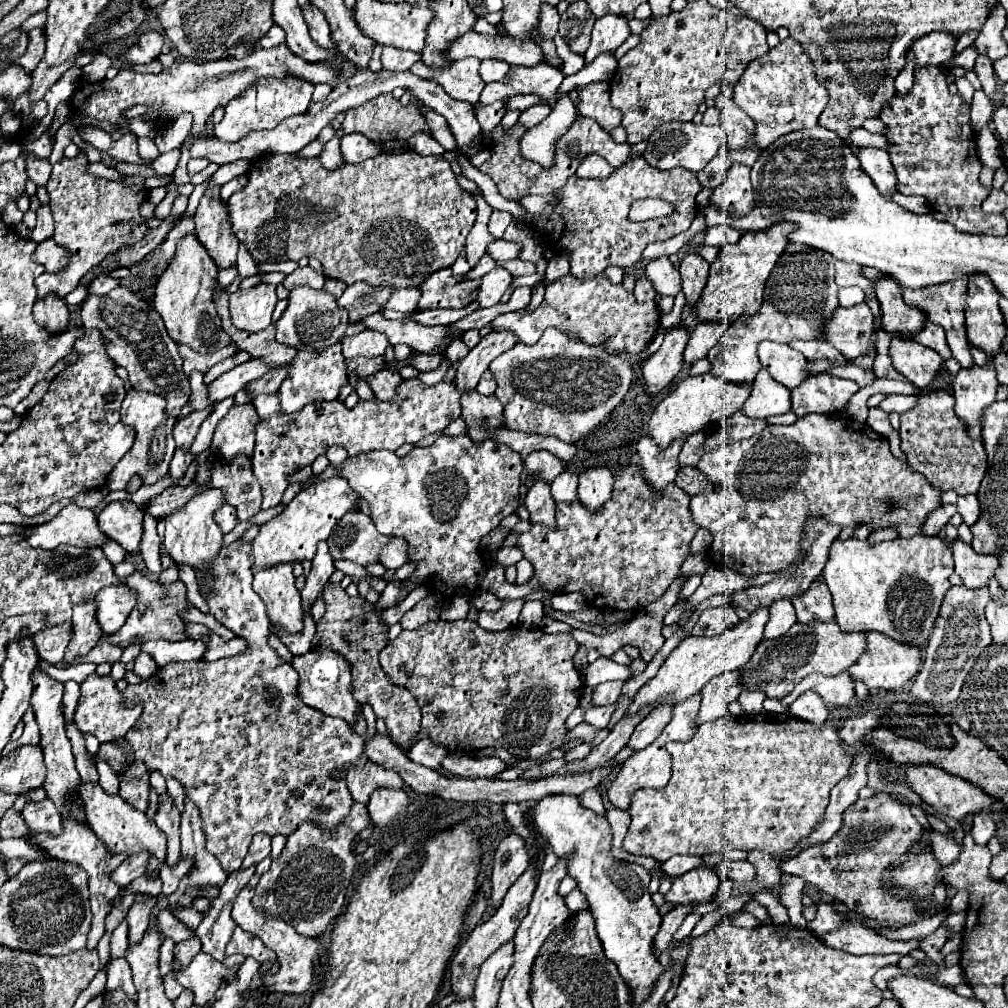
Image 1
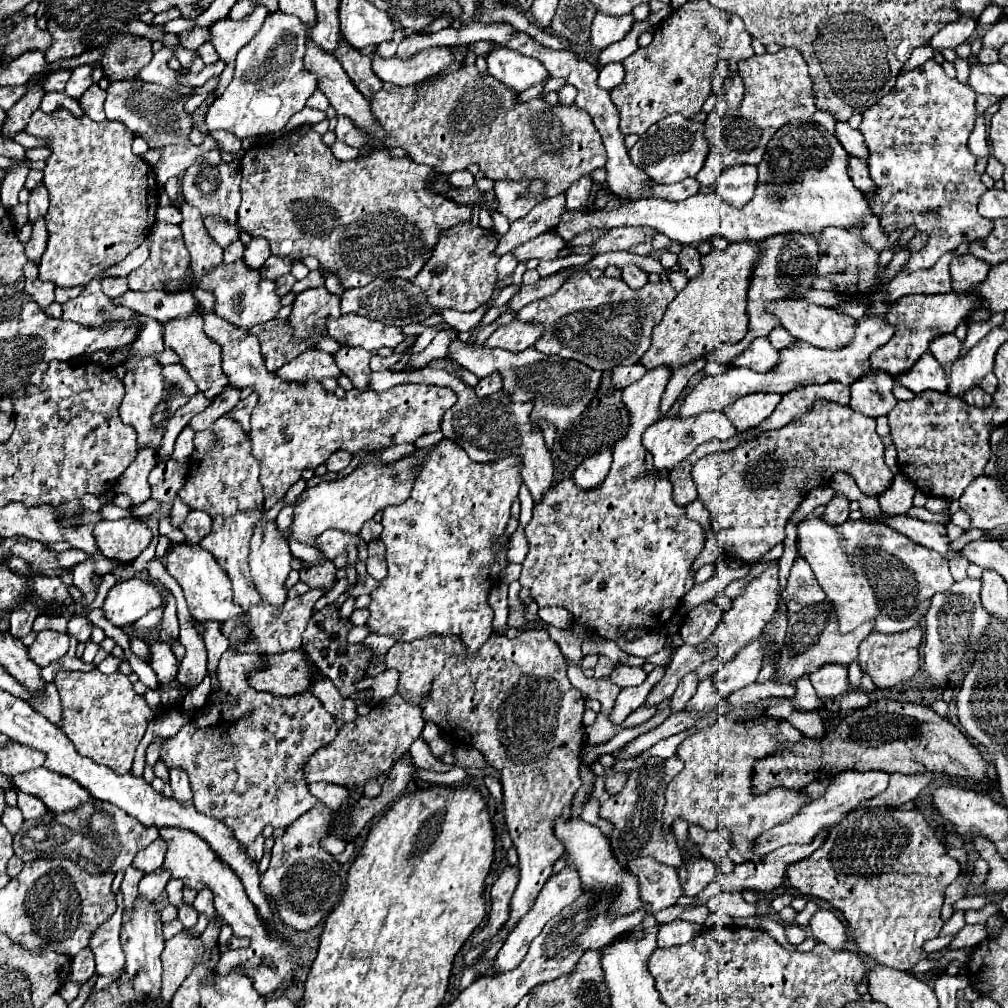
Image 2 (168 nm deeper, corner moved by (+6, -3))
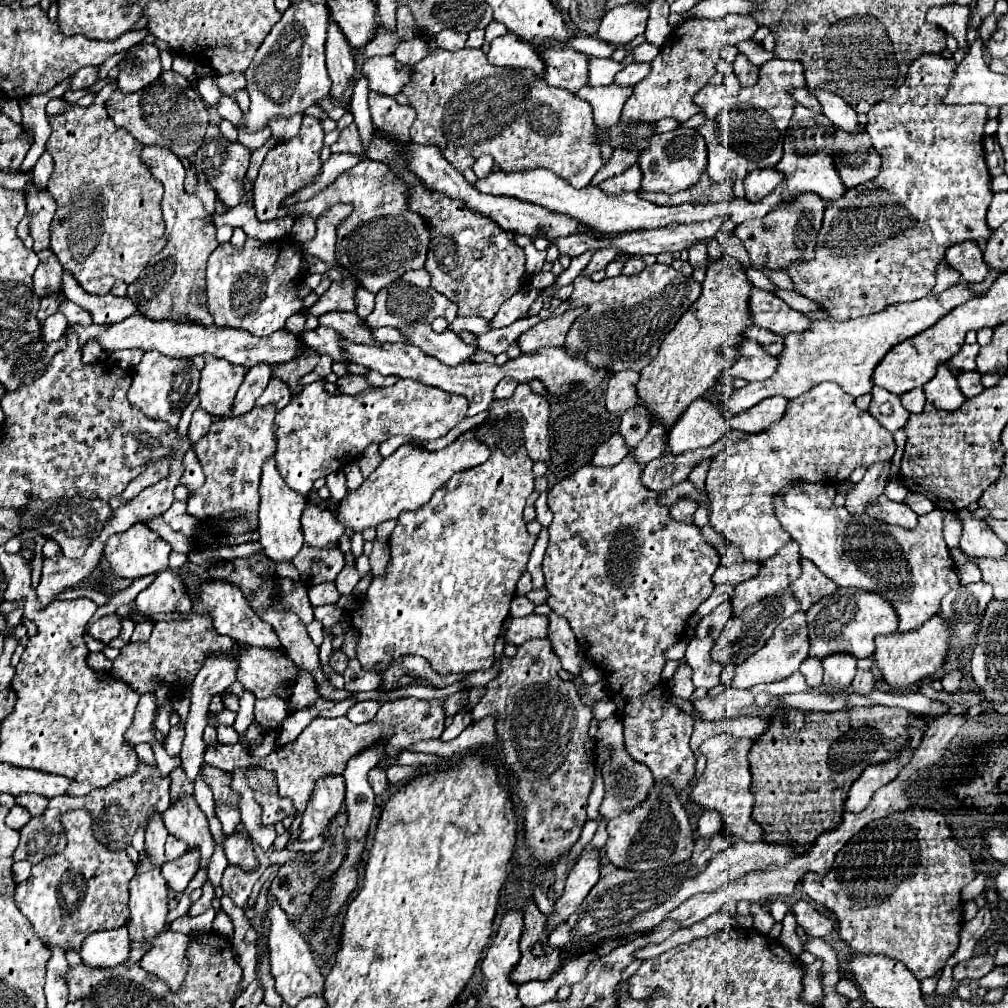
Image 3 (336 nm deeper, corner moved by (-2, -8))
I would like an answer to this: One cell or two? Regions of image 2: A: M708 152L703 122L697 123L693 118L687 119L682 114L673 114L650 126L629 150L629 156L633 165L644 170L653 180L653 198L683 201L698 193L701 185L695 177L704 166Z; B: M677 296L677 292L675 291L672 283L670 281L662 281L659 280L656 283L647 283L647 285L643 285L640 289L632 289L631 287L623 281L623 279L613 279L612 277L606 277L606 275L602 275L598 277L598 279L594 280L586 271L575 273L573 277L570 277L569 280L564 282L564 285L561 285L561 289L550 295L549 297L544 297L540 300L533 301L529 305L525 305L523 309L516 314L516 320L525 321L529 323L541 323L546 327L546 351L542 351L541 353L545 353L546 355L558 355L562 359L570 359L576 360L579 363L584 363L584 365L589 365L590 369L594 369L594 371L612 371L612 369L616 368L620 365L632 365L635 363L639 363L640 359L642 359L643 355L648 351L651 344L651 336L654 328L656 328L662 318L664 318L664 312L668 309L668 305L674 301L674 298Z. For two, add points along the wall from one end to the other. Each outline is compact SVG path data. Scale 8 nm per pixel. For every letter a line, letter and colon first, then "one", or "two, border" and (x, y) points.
A: two, border (694, 178), (688, 176), (669, 184), (653, 182)
B: one

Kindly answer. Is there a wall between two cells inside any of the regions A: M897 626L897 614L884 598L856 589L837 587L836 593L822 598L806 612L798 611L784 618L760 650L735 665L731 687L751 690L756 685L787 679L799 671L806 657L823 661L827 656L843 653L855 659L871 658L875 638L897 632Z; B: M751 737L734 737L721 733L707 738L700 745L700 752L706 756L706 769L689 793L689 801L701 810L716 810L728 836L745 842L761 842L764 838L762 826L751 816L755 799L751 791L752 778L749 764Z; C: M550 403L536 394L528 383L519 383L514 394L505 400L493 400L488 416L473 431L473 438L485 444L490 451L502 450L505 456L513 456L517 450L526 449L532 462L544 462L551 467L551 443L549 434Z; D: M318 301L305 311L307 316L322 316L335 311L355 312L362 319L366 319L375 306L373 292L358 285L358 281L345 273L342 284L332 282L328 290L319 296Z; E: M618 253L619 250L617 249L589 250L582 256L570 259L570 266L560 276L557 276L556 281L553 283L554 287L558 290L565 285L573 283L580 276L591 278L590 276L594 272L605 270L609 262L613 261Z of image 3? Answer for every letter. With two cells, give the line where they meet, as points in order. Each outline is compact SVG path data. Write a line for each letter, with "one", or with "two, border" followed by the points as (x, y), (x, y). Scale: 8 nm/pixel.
A: two, border (805, 612), (807, 634), (808, 656)
B: one
C: one
D: two, border (358, 285), (352, 292), (354, 295), (355, 311)
E: two, border (596, 251), (582, 268), (581, 275)

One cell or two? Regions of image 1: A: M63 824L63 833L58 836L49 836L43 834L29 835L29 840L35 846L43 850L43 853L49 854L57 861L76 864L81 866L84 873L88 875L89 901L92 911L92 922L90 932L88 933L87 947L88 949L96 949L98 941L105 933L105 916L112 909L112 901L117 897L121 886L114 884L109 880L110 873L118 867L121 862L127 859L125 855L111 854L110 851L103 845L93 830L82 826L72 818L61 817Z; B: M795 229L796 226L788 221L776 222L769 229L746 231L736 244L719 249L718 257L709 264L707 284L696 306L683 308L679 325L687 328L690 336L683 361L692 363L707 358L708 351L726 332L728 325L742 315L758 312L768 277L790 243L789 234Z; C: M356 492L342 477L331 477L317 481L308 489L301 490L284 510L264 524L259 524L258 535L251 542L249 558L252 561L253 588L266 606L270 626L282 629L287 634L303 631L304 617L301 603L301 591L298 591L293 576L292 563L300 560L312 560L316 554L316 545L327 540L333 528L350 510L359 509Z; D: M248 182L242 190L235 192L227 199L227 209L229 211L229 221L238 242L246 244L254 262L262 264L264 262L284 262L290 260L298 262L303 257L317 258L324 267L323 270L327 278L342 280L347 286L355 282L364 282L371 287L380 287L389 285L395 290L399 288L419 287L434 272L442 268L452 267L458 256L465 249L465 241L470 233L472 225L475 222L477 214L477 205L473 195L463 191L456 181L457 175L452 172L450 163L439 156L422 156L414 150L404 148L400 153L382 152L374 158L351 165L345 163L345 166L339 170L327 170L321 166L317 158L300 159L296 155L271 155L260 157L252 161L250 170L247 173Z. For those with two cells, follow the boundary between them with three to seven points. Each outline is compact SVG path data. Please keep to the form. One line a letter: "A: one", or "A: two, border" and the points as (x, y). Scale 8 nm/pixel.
A: one
B: two, border (727, 325), (719, 320), (706, 320), (700, 321), (689, 330)
C: two, border (291, 564), (289, 562), (282, 562), (252, 572)
D: one

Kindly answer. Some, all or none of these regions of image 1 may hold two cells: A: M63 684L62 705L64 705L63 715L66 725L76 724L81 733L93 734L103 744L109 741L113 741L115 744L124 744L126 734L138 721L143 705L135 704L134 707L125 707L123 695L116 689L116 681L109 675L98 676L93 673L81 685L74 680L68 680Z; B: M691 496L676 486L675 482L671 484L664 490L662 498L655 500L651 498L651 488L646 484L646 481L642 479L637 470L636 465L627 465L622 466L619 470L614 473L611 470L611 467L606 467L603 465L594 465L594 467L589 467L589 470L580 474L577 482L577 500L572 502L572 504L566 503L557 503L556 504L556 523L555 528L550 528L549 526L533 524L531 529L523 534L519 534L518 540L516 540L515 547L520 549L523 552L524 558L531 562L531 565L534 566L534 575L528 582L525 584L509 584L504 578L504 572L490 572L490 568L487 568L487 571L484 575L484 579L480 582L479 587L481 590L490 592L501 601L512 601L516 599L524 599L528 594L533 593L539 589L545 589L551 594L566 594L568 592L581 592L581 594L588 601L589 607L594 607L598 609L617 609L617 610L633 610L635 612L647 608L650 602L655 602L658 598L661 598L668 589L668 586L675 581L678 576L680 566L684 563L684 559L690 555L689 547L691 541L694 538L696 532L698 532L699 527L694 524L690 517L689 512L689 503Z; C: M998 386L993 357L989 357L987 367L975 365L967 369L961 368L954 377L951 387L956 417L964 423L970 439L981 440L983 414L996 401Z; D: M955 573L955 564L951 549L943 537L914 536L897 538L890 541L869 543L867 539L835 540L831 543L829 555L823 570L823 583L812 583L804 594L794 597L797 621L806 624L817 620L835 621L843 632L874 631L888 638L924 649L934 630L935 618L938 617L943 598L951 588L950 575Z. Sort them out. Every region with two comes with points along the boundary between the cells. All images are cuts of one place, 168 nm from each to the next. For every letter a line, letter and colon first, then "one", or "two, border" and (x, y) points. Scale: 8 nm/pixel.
A: two, border (81, 685), (79, 687), (78, 702), (72, 715), (73, 722)
B: two, border (615, 473), (611, 496), (596, 511), (588, 509), (577, 498)
C: one
D: two, border (823, 583), (826, 585), (832, 598), (835, 620)

